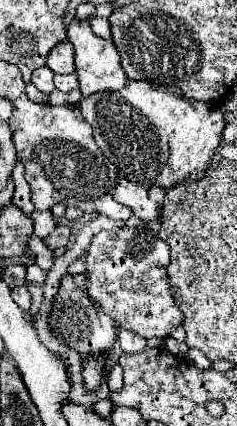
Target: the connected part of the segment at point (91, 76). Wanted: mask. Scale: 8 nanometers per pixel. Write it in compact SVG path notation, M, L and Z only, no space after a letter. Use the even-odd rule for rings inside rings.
M73 19L69 23L67 37L75 47L75 73L77 73L79 89L83 97L89 97L91 93L97 93L97 91L115 91L115 89L121 89L121 85L125 85L127 77L125 77L125 71L121 69L121 57L117 53L117 47L113 45L113 41L107 41L95 35L91 31L89 21Z

